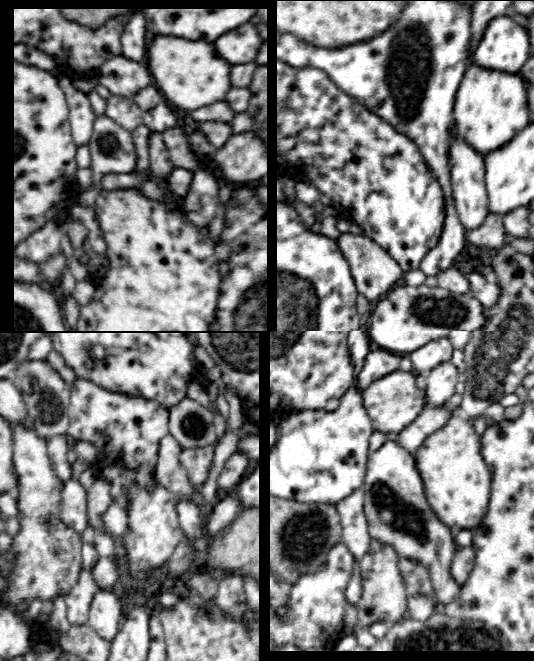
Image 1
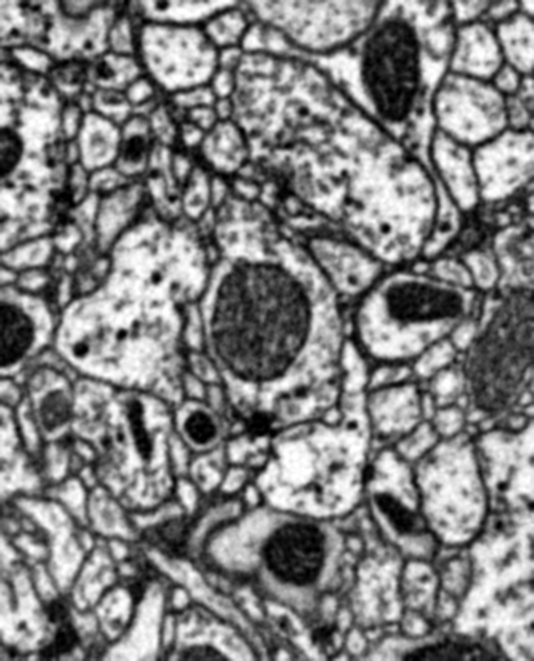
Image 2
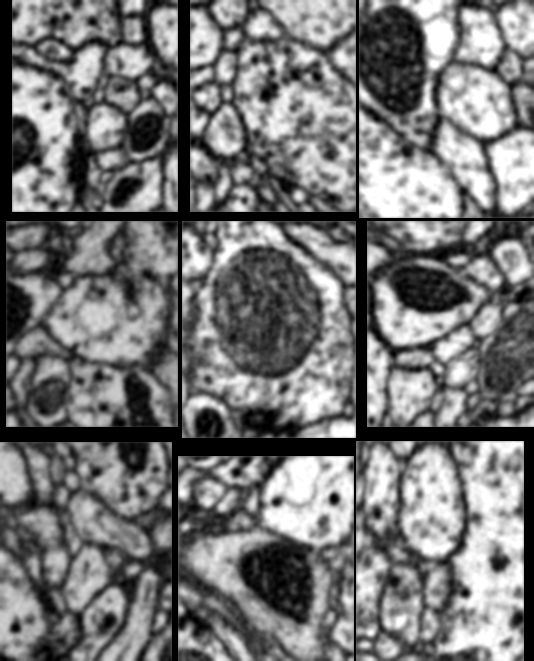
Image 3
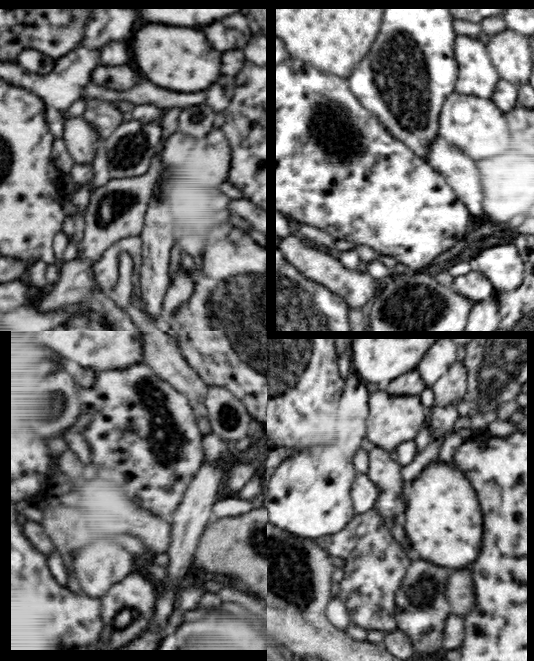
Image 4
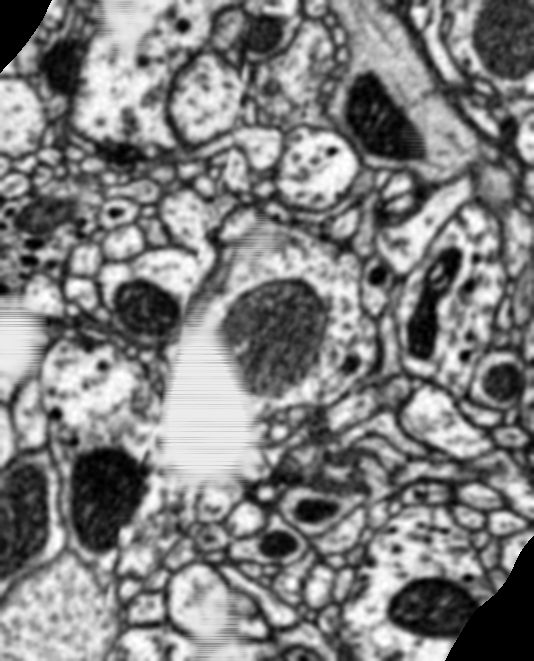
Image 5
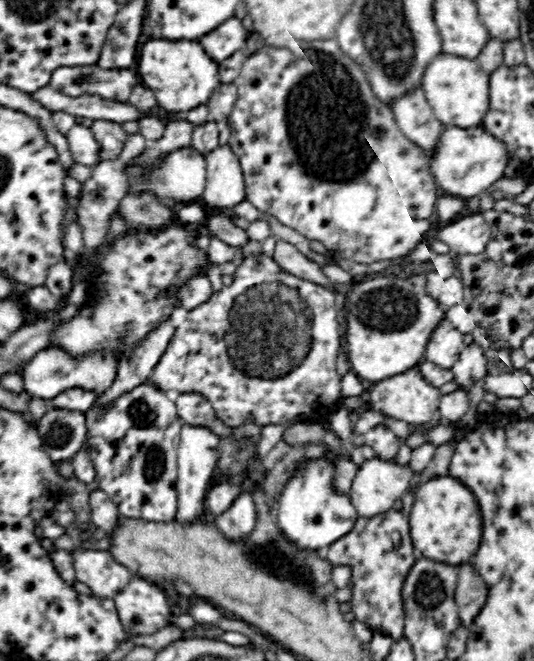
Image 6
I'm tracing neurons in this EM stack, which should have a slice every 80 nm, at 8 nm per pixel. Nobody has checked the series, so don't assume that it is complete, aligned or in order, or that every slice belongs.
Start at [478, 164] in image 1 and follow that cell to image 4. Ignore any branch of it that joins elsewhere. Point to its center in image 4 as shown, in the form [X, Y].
[461, 170]

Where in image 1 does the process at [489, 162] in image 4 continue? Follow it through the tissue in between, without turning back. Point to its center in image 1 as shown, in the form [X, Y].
[527, 167]

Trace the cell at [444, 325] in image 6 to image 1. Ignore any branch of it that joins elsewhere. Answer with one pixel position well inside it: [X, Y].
[438, 351]

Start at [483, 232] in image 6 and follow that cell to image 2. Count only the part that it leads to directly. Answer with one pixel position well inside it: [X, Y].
[486, 274]

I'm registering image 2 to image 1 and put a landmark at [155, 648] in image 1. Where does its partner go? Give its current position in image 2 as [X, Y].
[165, 639]

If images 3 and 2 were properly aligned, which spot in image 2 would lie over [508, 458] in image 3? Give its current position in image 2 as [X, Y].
[531, 455]

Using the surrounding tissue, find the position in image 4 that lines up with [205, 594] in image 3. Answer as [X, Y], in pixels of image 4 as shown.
[227, 577]

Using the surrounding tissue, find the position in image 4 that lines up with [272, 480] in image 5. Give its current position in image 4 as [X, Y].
[165, 206]

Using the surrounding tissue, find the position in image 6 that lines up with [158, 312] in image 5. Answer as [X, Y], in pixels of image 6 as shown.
[380, 313]

